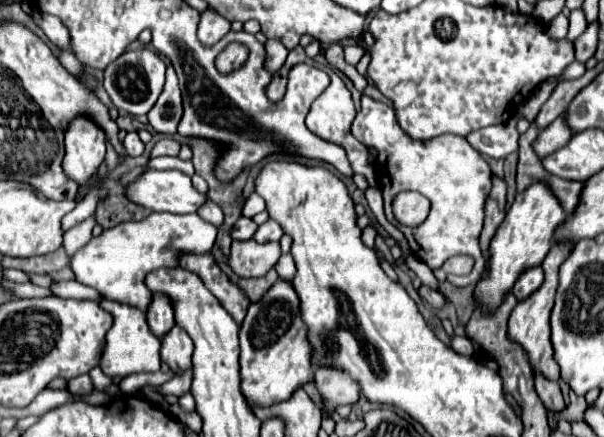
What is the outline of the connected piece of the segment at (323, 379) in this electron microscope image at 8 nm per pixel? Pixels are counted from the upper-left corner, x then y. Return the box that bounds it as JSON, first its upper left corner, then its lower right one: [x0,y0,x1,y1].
[315,366,361,414]

